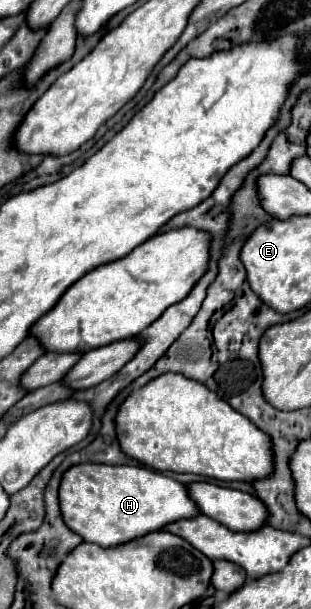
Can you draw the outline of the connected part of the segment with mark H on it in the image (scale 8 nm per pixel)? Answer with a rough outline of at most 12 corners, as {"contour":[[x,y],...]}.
{"contour":[[81,463],[59,511],[83,541],[127,543],[199,513],[183,483]]}

